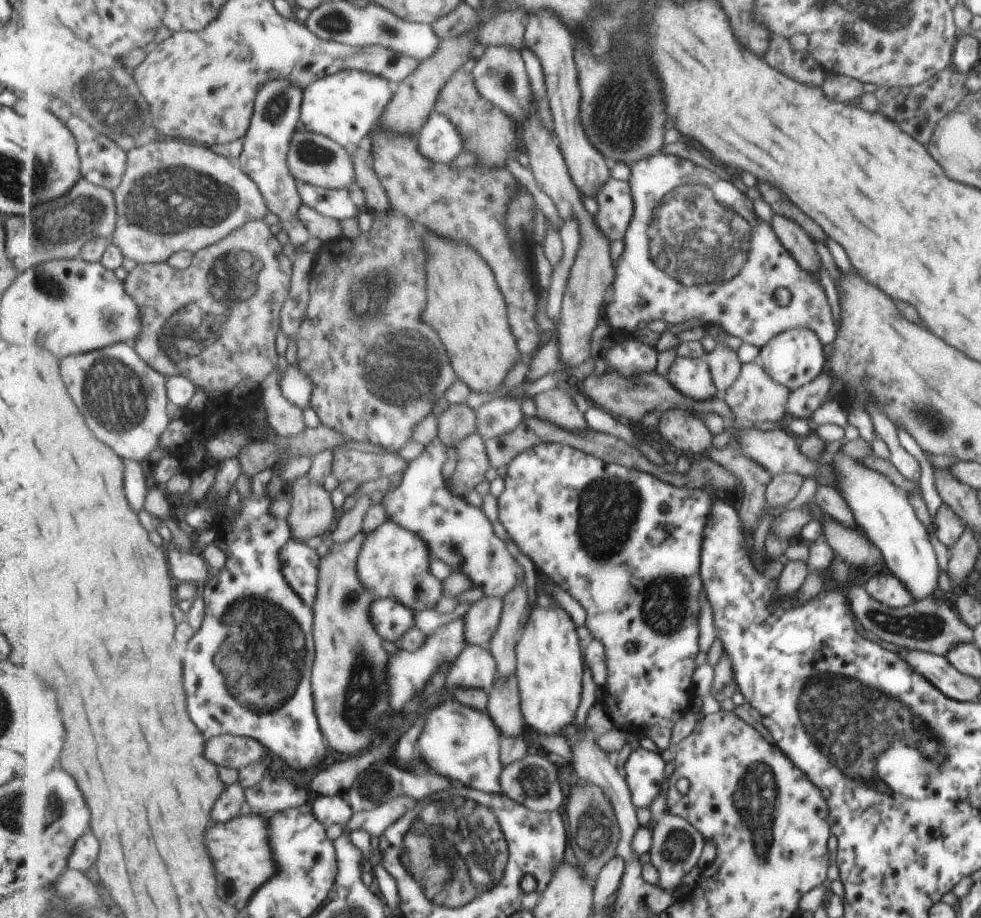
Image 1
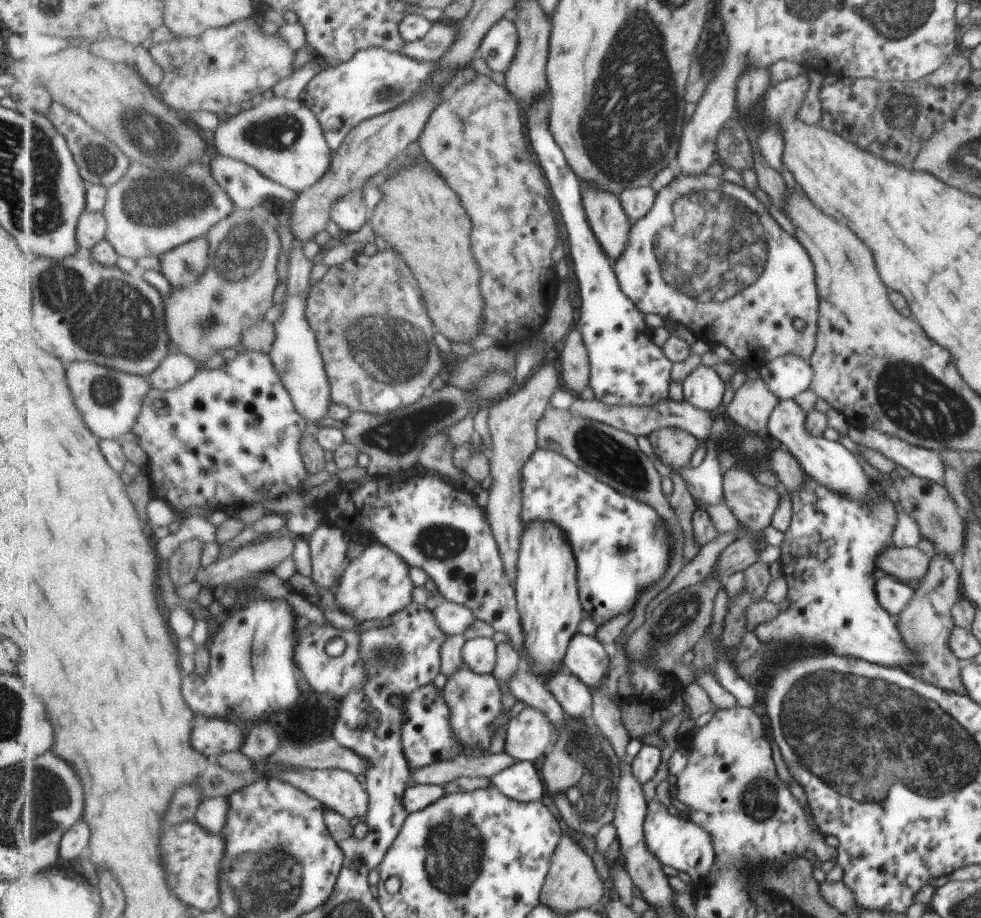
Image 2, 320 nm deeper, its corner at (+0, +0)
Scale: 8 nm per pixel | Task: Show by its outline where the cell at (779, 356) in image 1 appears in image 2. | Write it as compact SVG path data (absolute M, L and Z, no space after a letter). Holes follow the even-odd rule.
M791 355L764 362L757 368L756 375L779 400L797 397L811 382L811 368L807 362Z

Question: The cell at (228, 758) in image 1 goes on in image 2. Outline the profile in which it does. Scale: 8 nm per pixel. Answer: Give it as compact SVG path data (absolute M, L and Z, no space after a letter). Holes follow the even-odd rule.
M223 717L203 718L195 726L193 746L205 756L211 754L219 757L220 754L236 751L242 748L246 736L239 724Z

